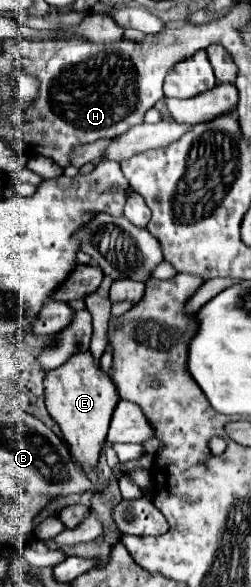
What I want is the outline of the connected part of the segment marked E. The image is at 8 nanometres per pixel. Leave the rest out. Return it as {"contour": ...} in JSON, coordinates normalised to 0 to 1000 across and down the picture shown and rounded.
{"contour":[[[343,598],[279,608],[247,625],[191,632],[175,659],[183,659],[191,704],[239,724],[287,785],[327,799],[327,806],[367,802],[390,792],[390,782],[406,775],[430,724],[454,693],[478,680],[462,673],[462,656],[390,625],[390,615],[375,615],[359,598]]]}

